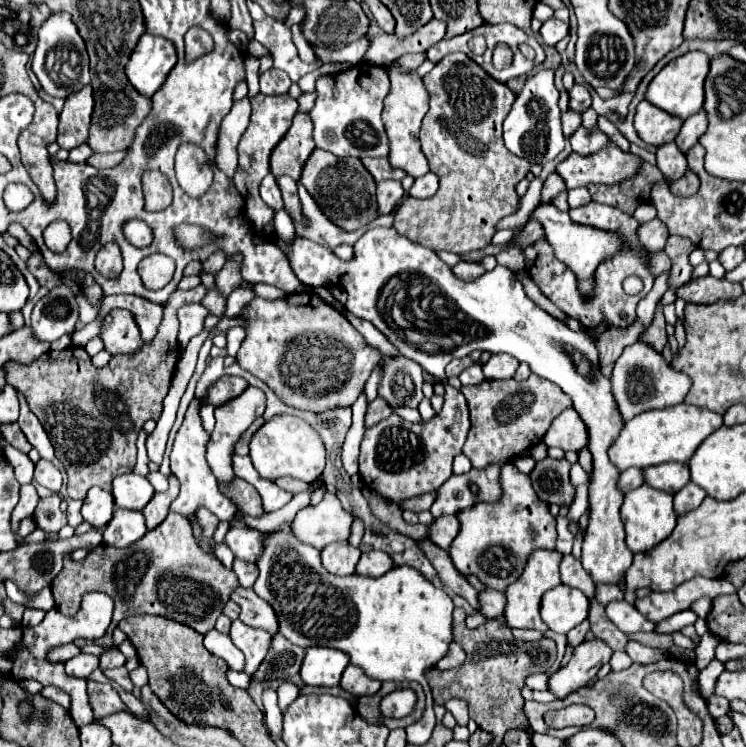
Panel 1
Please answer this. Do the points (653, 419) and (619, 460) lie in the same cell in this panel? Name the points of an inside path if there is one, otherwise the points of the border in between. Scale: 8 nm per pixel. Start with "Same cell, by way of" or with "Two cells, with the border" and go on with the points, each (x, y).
Same cell, by way of (623, 455)

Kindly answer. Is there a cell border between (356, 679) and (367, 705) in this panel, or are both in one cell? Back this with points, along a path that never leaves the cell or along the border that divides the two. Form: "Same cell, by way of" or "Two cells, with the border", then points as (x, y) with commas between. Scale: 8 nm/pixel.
Two cells, with the border (357, 699), (360, 696), (376, 694), (376, 692), (378, 692), (378, 690), (380, 690), (380, 688), (382, 687), (383, 681)

